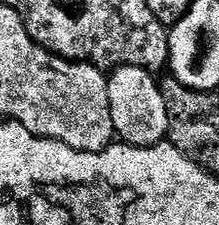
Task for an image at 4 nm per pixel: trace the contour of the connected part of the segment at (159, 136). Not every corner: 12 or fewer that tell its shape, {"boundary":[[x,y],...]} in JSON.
{"boundary":[[150,69],[108,76],[109,111],[122,144],[168,140],[169,111]]}

